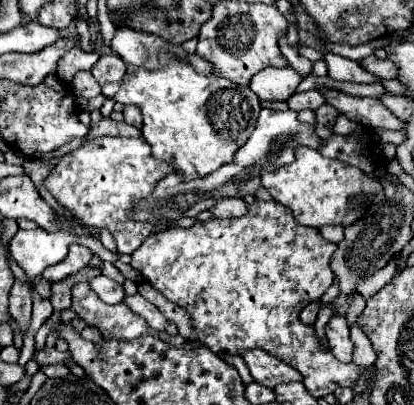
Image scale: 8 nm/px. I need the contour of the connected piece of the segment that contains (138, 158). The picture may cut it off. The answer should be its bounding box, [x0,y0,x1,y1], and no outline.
[45,137,171,253]

